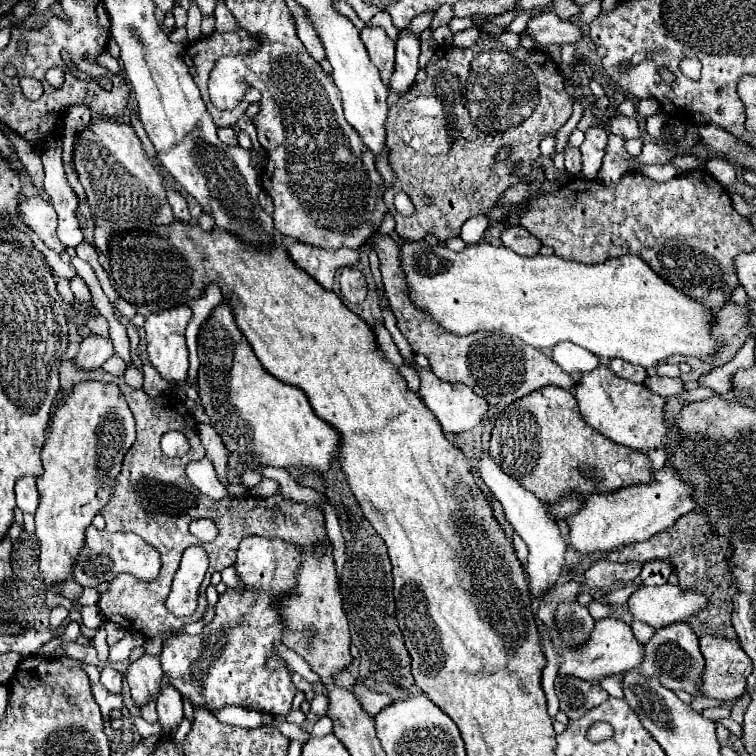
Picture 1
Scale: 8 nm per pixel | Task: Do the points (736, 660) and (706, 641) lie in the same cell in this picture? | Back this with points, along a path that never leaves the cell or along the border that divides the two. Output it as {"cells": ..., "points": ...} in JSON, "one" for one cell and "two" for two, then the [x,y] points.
{"cells":"one","points":[[730,652]]}

